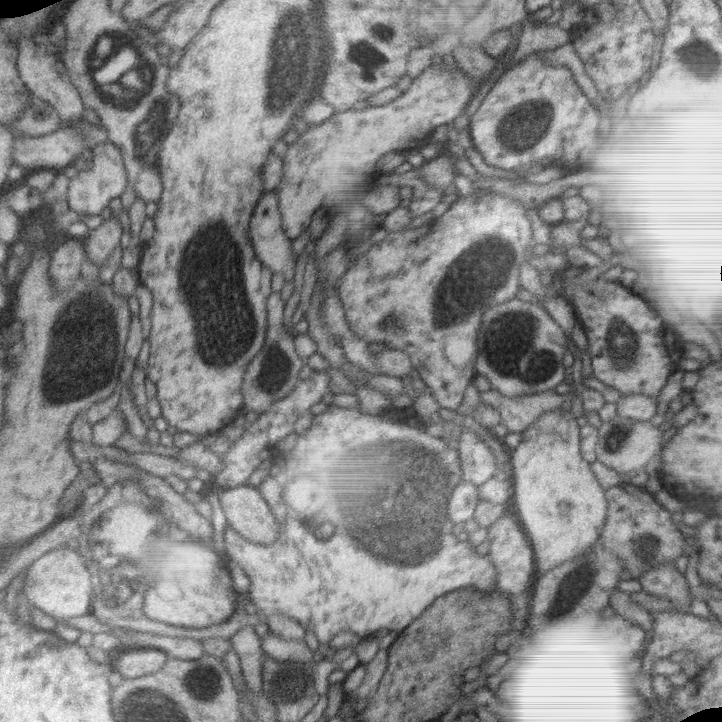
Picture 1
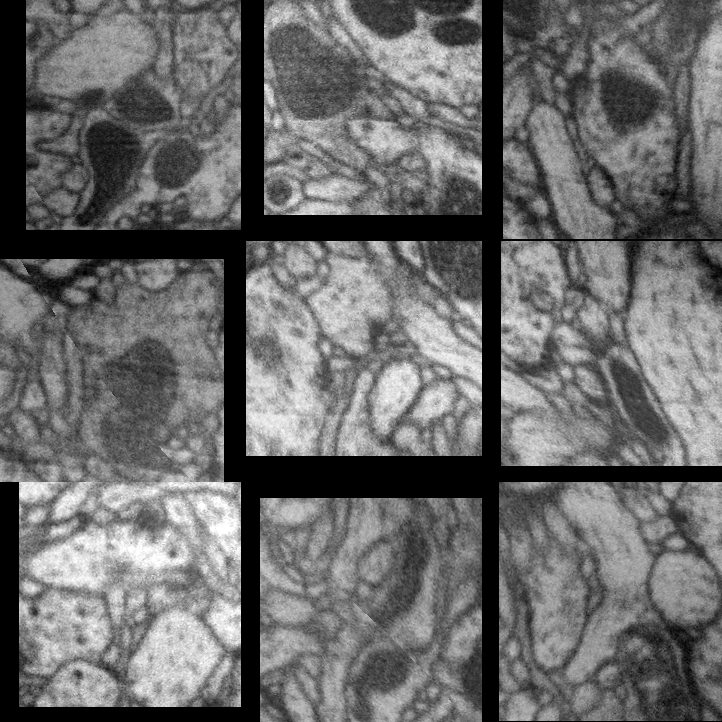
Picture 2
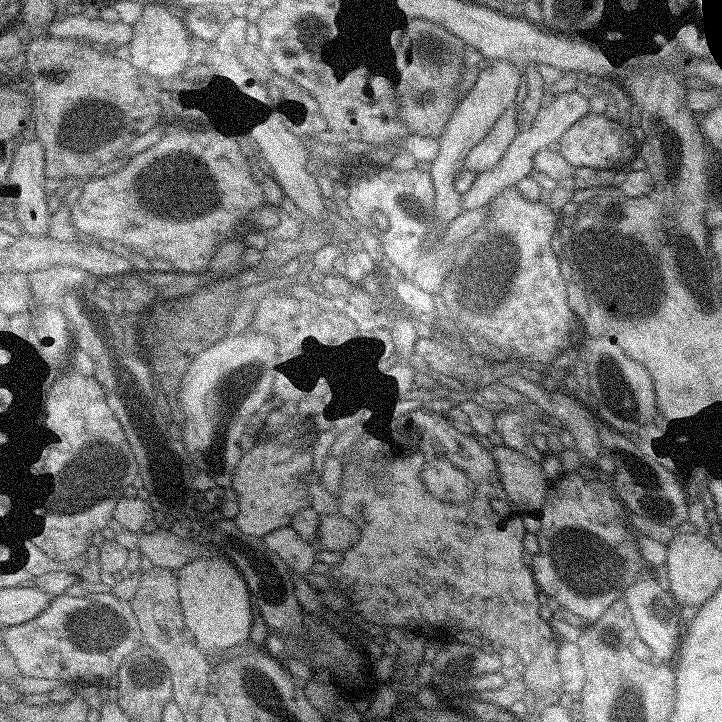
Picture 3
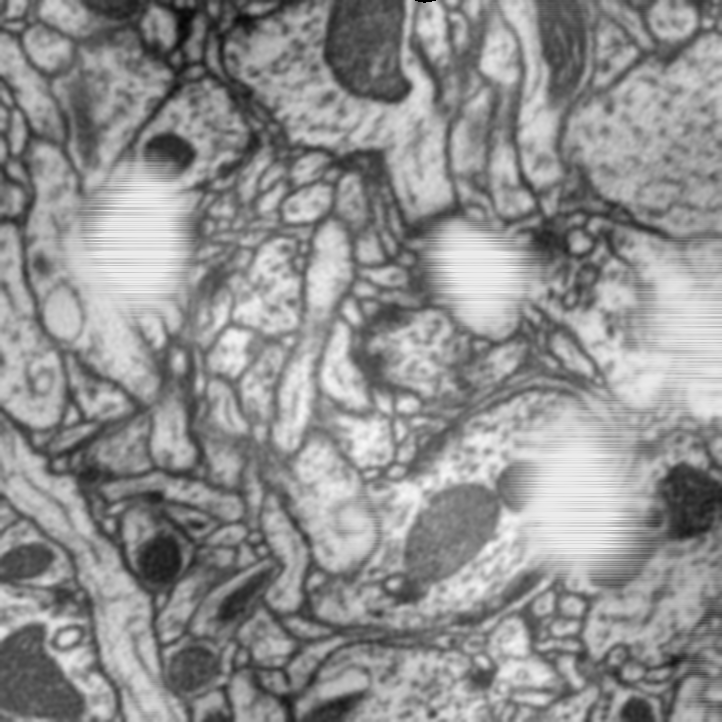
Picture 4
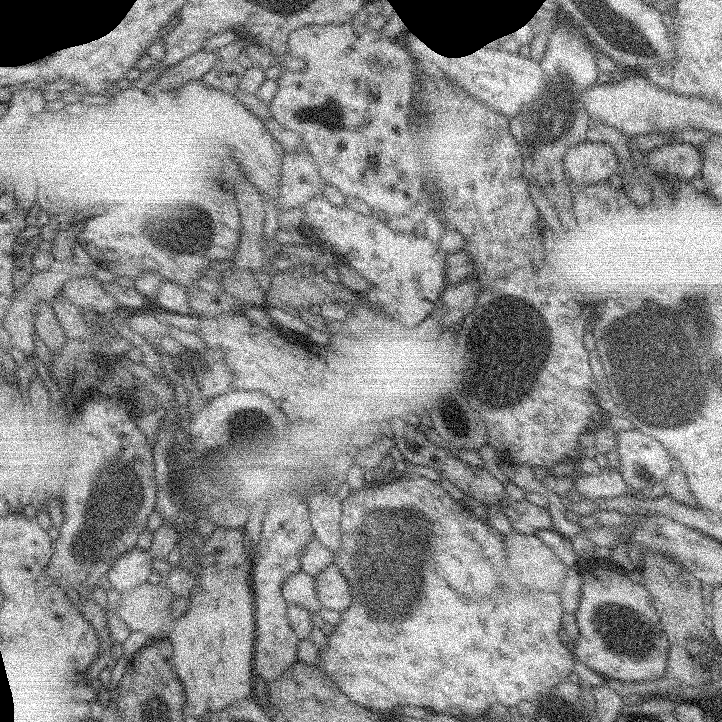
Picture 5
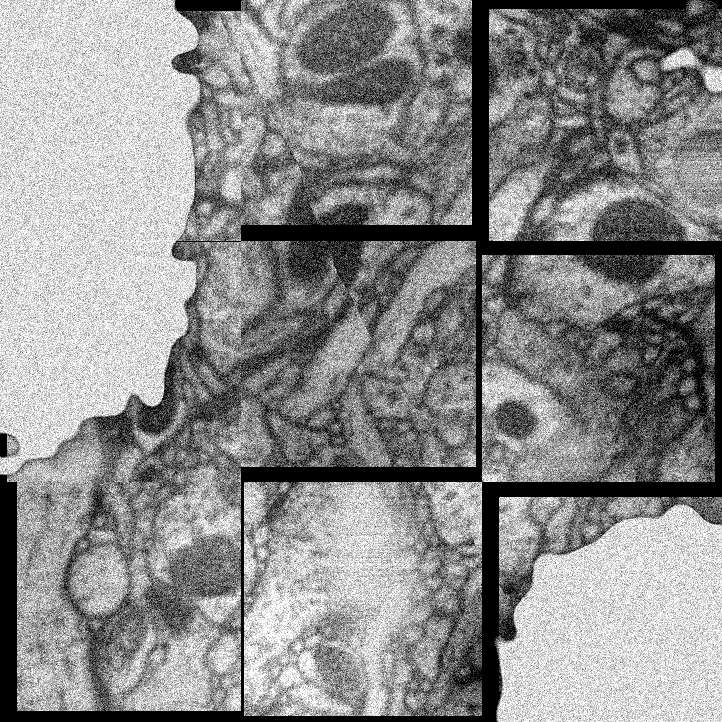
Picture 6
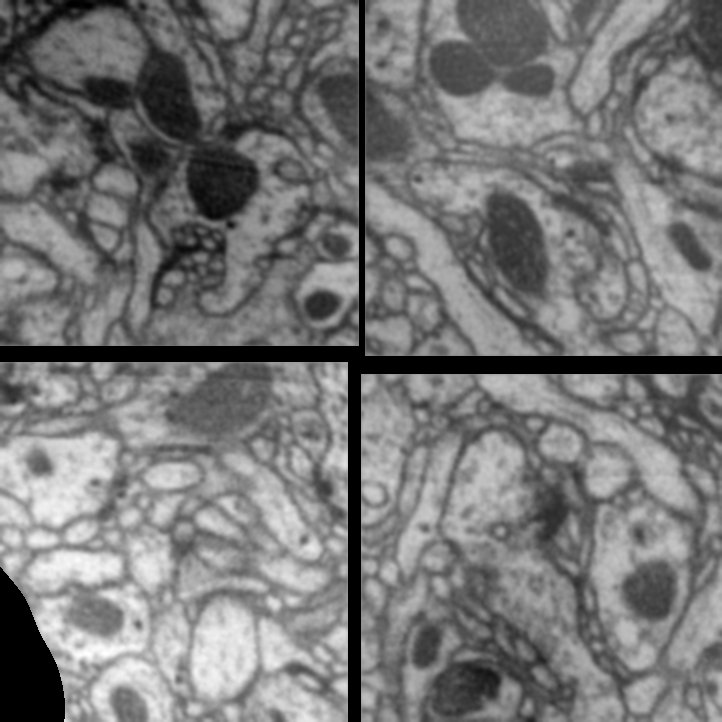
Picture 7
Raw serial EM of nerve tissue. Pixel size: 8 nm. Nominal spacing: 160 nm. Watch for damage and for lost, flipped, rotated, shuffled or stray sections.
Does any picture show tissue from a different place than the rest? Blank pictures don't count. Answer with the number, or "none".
4

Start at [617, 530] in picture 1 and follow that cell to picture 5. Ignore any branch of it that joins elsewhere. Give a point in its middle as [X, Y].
[151, 704]

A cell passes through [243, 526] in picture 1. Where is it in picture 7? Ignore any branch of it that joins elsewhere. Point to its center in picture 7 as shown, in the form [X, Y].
[607, 471]

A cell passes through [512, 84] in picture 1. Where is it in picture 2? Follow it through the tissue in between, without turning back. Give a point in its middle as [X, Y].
[213, 171]

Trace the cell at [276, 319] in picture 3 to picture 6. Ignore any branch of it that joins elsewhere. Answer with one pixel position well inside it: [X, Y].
[454, 392]

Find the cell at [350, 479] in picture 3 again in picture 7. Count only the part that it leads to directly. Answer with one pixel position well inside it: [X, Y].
[490, 486]

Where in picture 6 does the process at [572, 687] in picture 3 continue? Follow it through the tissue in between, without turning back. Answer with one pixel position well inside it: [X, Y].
[224, 653]

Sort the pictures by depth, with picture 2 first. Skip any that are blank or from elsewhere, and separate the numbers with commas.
2, 7, 6, 3, 5, 1

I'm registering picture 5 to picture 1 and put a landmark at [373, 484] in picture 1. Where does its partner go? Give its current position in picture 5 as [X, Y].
[395, 549]

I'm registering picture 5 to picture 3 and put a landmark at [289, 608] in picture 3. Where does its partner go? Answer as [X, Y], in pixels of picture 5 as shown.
[299, 667]

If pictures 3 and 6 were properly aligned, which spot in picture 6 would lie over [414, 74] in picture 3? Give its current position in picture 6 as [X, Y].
[366, 63]

